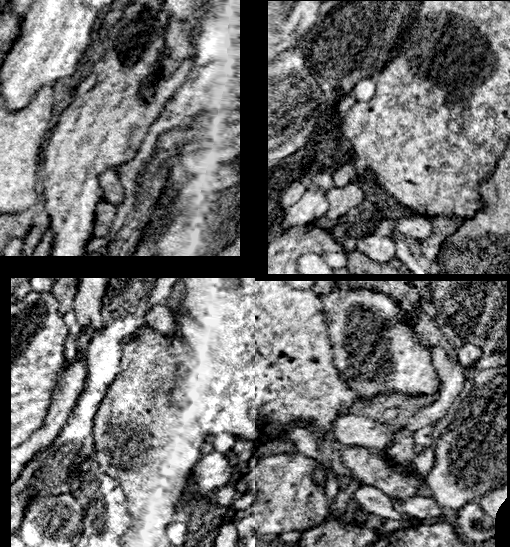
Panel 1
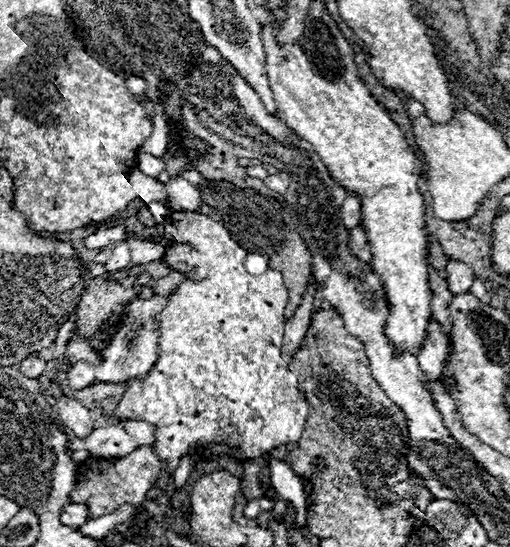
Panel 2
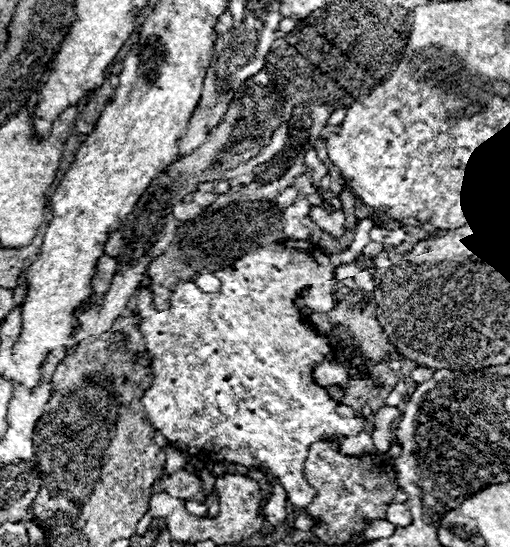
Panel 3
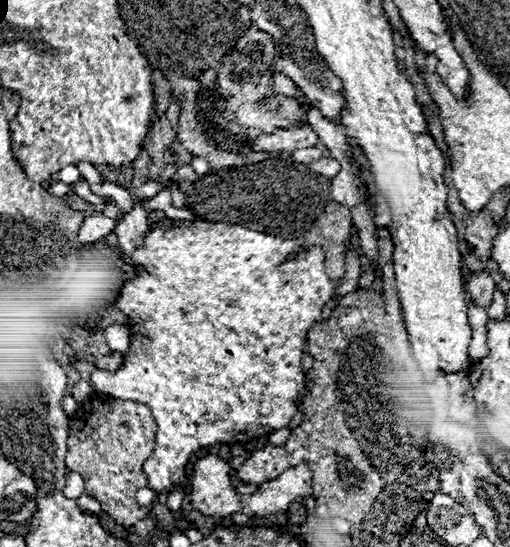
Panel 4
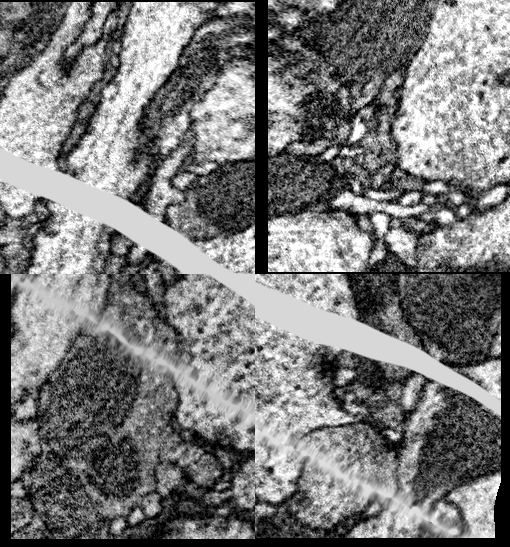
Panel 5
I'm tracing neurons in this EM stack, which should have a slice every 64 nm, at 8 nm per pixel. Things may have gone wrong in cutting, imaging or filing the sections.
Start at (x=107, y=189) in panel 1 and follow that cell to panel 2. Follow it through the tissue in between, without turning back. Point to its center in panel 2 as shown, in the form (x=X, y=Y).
(x=350, y=209)

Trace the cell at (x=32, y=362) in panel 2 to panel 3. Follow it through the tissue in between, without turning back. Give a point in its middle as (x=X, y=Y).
(x=419, y=375)

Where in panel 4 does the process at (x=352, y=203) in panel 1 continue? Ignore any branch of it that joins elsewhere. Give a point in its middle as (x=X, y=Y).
(x=131, y=232)

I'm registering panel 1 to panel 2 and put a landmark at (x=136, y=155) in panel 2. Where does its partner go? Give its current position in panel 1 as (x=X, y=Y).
(x=362, y=161)

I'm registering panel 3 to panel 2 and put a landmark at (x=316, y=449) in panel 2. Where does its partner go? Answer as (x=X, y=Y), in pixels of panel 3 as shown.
(x=132, y=442)

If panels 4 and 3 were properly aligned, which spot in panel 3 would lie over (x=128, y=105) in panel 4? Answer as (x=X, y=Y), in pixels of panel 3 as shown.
(x=378, y=143)

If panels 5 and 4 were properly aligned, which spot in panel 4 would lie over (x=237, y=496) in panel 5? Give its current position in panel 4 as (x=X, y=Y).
(x=220, y=499)

